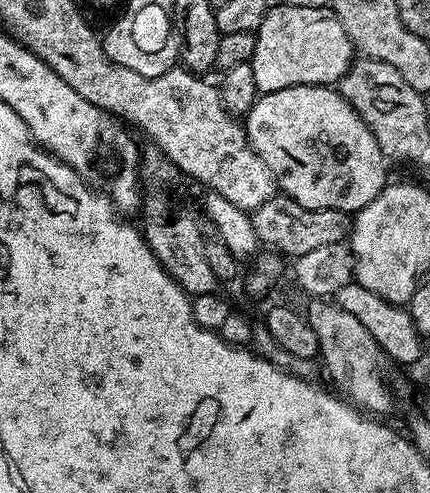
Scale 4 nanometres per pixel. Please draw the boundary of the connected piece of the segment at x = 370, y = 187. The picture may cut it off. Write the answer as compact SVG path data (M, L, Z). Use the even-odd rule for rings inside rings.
M298 85L297 87L285 87L281 91L264 93L257 98L253 103L253 107L245 114L245 128L253 151L262 159L265 167L269 167L278 192L284 197L301 203L301 207L306 209L336 209L337 211L345 211L349 215L354 215L360 209L364 209L369 203L373 203L373 199L377 199L377 195L381 195L381 191L389 183L389 177L387 177L388 158L383 156L373 131L364 123L361 115L357 115L357 111L353 111L353 107L349 107L349 103L339 93L338 88L330 85Z

